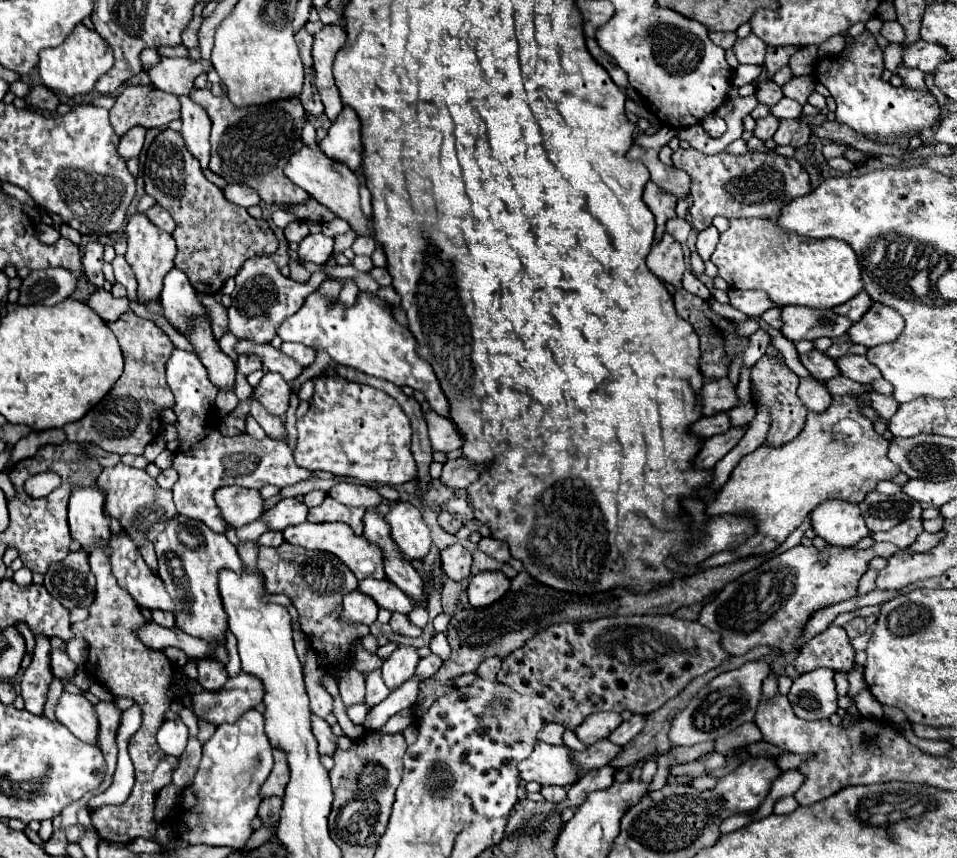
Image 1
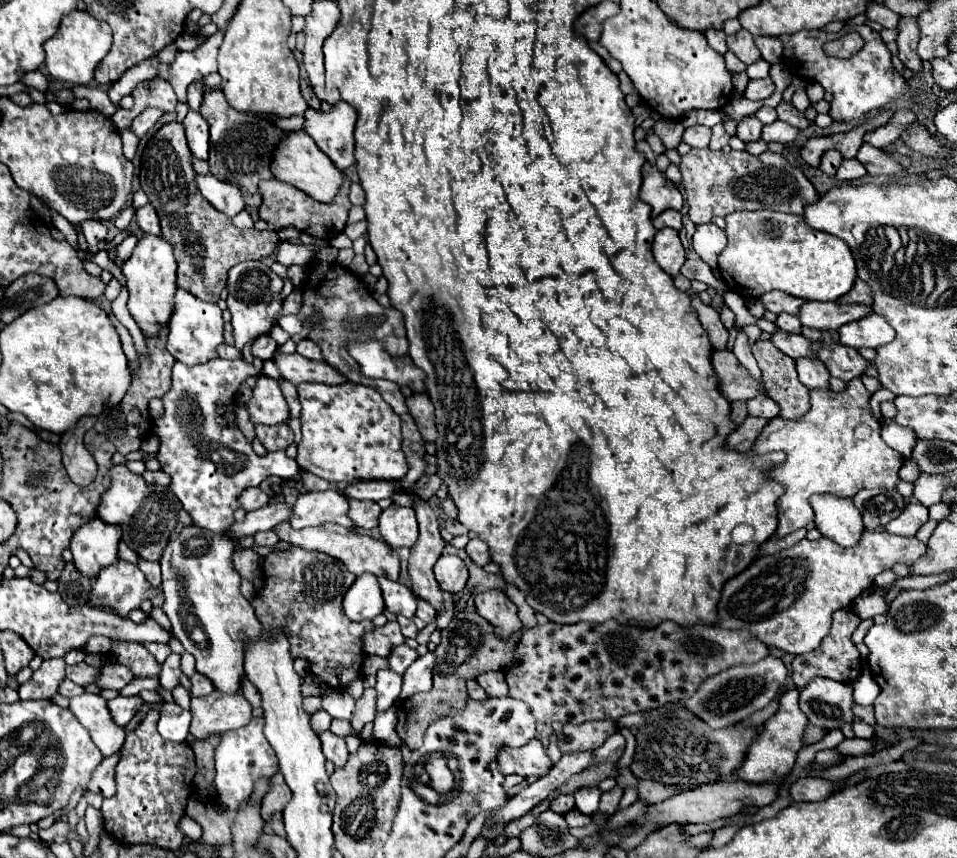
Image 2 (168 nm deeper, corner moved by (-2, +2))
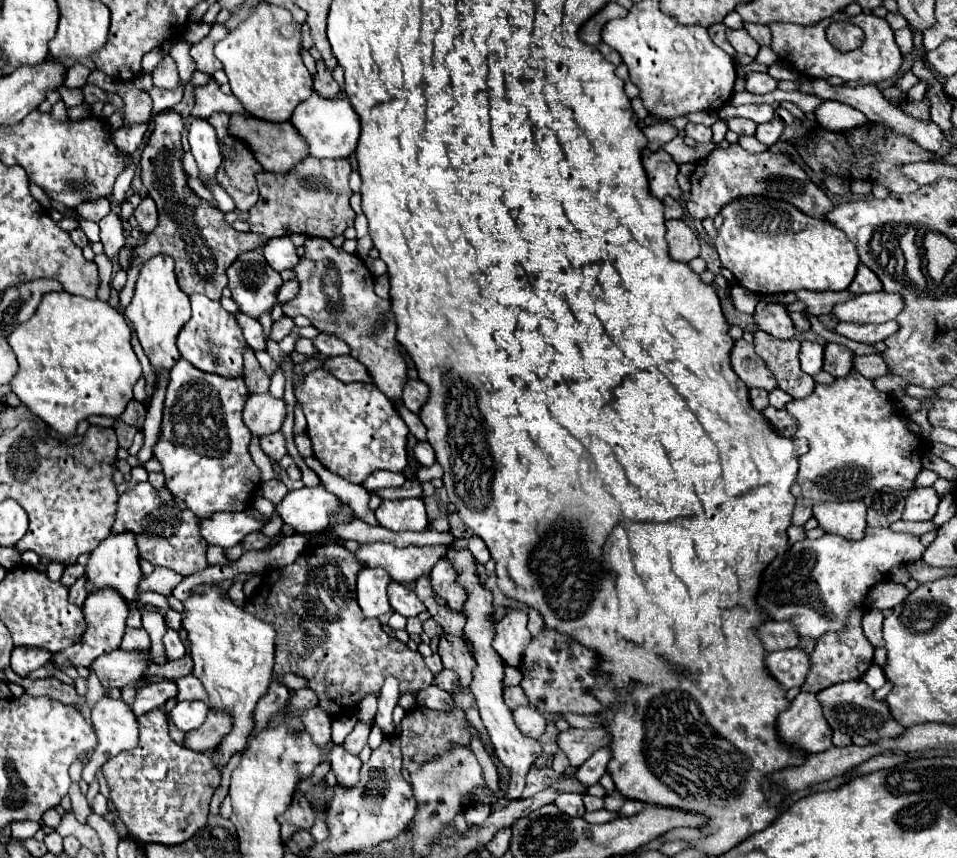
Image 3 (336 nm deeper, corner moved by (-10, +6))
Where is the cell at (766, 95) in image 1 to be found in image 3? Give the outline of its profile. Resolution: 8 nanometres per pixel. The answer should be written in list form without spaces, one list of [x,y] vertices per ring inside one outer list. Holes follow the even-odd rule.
[[[750,72],[746,74],[746,90],[752,94],[768,94],[776,90],[776,80],[770,74]]]

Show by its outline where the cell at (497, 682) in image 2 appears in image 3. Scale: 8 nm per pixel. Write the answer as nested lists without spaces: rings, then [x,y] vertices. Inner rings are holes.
[[[514,686],[514,688],[504,690],[504,704],[510,710],[516,710],[518,706],[526,706],[528,698],[526,698],[526,694],[524,694],[524,690],[520,686]]]

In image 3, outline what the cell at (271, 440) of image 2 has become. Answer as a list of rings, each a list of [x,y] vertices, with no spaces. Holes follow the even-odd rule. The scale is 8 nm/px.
[[[280,432],[276,434],[270,434],[266,438],[260,438],[260,446],[264,450],[264,454],[274,460],[274,462],[280,462],[282,456],[286,454],[286,444],[284,444],[284,436]]]

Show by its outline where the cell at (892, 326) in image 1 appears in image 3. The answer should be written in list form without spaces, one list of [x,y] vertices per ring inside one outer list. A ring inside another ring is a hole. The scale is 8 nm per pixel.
[[[890,320],[884,324],[858,324],[858,322],[838,322],[838,326],[834,328],[840,336],[846,336],[850,340],[856,342],[864,342],[864,344],[876,344],[886,340],[888,336],[892,336],[898,330],[898,322]]]

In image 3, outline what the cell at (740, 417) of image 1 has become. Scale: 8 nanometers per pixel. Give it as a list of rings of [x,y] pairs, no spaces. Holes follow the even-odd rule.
[[[774,388],[772,392],[770,392],[770,404],[774,406],[774,408],[786,408],[786,404],[792,400],[792,396],[790,394],[784,394],[784,390],[780,390],[780,388]]]

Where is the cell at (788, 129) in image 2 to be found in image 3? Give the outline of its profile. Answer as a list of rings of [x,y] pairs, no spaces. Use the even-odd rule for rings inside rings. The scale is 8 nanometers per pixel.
[[[770,120],[770,122],[758,124],[758,128],[756,128],[756,134],[754,134],[754,136],[756,136],[762,144],[770,146],[770,144],[774,144],[774,142],[780,138],[782,128],[784,128],[784,126],[782,126],[778,120]]]

